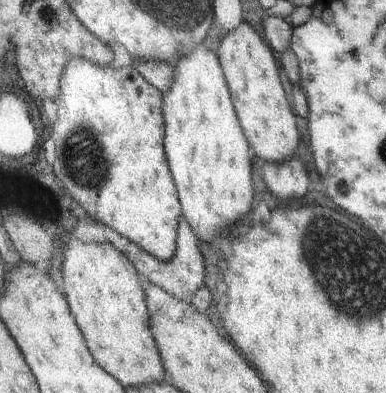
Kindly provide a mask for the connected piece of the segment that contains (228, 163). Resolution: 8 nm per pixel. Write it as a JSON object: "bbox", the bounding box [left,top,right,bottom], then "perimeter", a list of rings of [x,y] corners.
{"bbox":[163,46,253,244],"perimeter":[[[195,46],[195,50],[181,56],[173,68],[175,80],[163,94],[163,98],[167,98],[167,102],[163,102],[163,114],[167,114],[167,158],[171,158],[171,174],[175,174],[175,182],[179,182],[182,217],[200,243],[209,244],[215,236],[221,236],[224,232],[221,228],[229,228],[229,224],[237,222],[253,206],[249,146],[237,120],[218,55],[207,46]]]}

